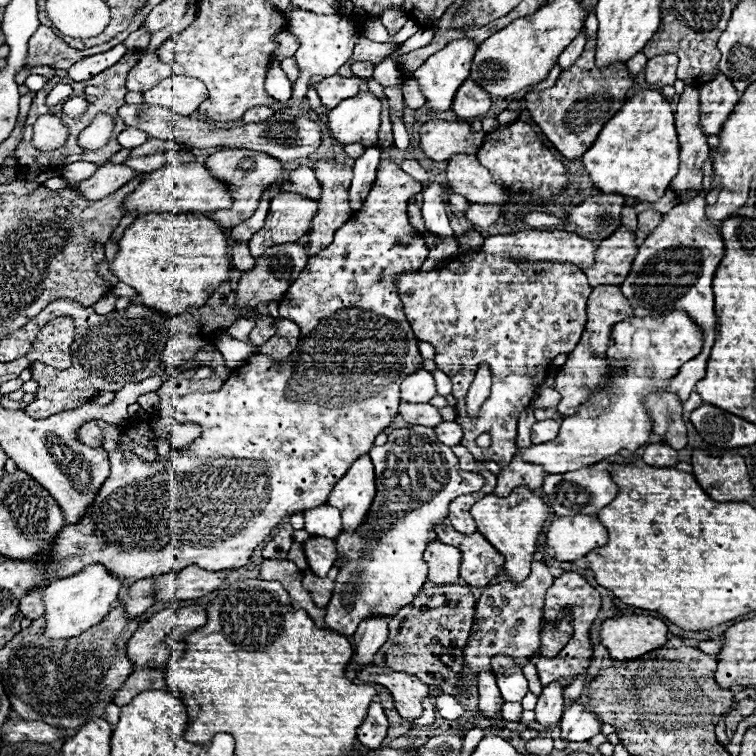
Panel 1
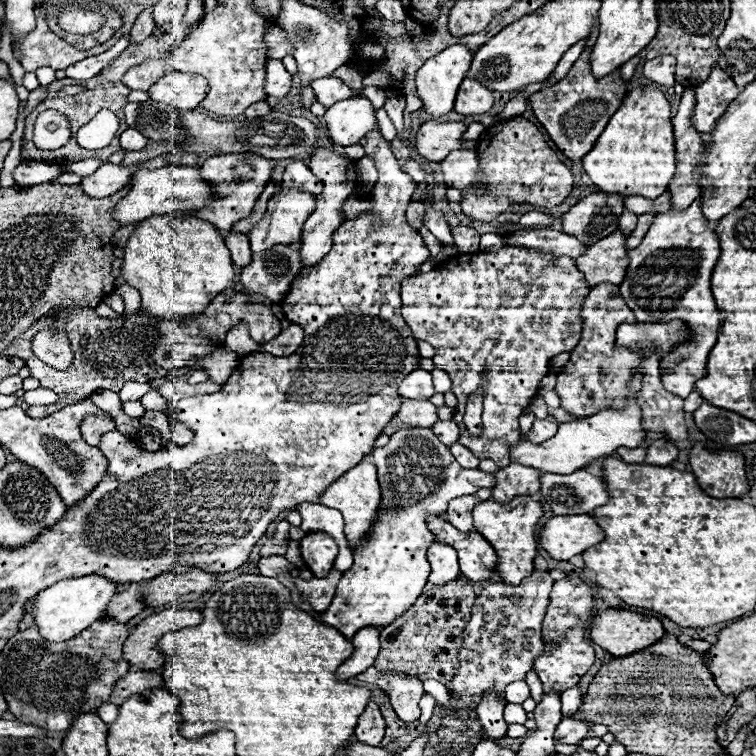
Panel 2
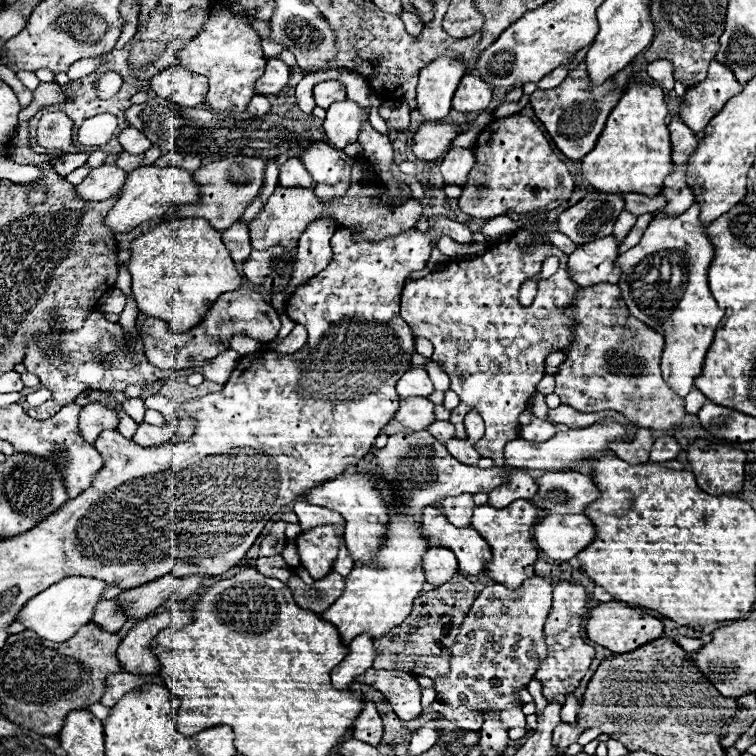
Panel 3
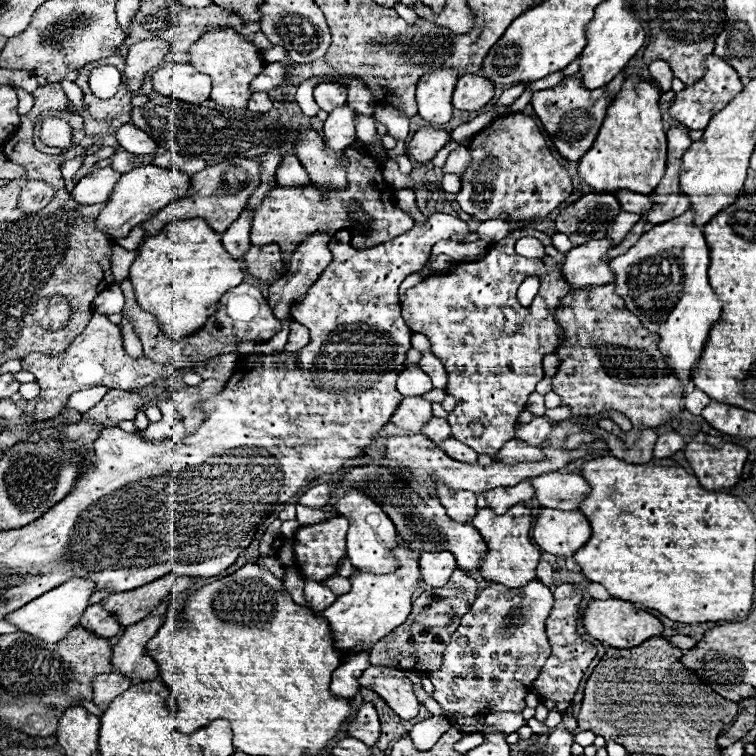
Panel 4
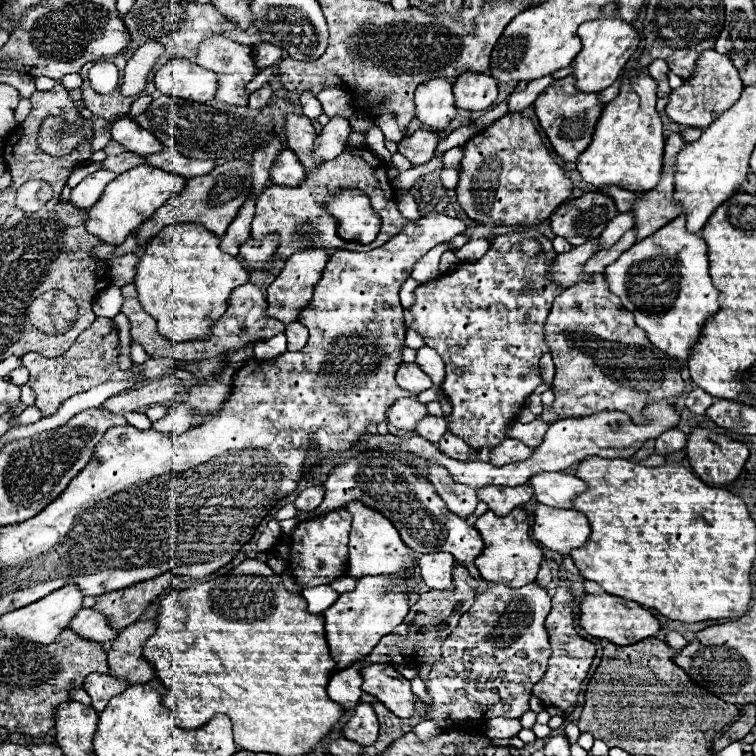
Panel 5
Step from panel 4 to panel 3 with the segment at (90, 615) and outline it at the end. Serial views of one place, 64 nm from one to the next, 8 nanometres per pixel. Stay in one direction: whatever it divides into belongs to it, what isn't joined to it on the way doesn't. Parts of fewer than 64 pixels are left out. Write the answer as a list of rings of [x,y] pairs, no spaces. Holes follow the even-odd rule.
[[[104,600],[96,606],[96,612],[94,612],[94,618],[92,622],[94,624],[100,624],[102,628],[108,628],[110,632],[112,630],[120,630],[128,620],[128,614],[124,612],[124,608],[120,604],[116,604],[116,600]]]

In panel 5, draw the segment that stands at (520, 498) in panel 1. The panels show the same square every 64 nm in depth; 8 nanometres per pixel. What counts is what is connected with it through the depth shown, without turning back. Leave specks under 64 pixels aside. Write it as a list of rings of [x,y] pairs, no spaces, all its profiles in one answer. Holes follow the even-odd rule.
[[[514,508],[508,516],[496,516],[494,512],[488,510],[482,516],[478,516],[474,528],[482,534],[482,540],[486,544],[484,552],[474,562],[480,576],[486,582],[508,584],[510,588],[522,588],[524,584],[536,580],[544,554],[542,548],[530,538],[530,518],[526,510]]]

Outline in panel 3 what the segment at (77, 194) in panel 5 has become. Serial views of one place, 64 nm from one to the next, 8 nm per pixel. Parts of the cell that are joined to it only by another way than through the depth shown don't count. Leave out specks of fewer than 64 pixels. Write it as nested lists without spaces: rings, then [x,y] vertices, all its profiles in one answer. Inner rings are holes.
[[[104,164],[104,166],[94,168],[76,186],[76,192],[80,194],[80,198],[84,198],[88,202],[100,202],[110,196],[116,196],[124,186],[126,176],[128,176],[128,172],[124,172],[122,168],[118,168],[114,164]]]

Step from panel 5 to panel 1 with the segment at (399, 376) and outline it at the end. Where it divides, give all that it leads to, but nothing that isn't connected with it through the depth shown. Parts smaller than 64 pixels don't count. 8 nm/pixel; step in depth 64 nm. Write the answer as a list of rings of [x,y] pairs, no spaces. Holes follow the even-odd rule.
[[[418,370],[410,374],[400,384],[400,392],[402,392],[402,402],[410,402],[410,404],[426,404],[438,394],[434,378],[426,370]]]

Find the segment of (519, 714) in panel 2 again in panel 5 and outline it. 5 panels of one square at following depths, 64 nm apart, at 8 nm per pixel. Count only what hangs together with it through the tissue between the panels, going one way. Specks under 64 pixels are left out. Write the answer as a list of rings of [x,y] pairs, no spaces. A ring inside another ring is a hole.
[[[498,716],[498,718],[490,718],[486,722],[484,736],[490,736],[490,738],[512,738],[520,730],[522,730],[520,718],[504,718],[504,716]]]

